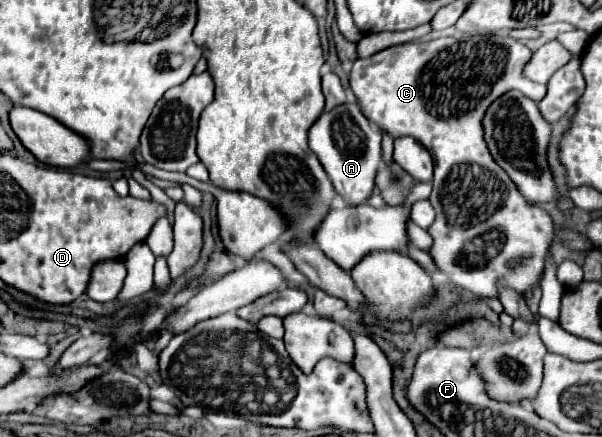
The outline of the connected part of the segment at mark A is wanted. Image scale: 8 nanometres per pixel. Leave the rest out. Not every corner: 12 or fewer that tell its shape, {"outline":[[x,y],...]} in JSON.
{"outline":[[358,105],[324,113],[310,149],[346,205],[368,201],[382,133]]}

